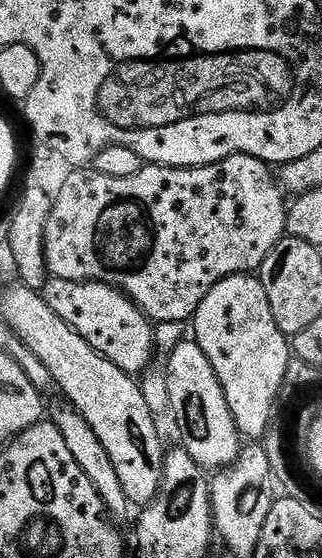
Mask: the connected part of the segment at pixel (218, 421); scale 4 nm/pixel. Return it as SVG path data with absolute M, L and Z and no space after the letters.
M194 339L183 340L171 352L167 360L167 400L171 403L171 412L175 415L175 424L179 427L181 446L205 470L222 470L231 467L239 458L241 437L233 422L233 414L229 410L229 402L225 402L225 390L221 390L221 382L209 362L205 358L205 350L195 343Z

